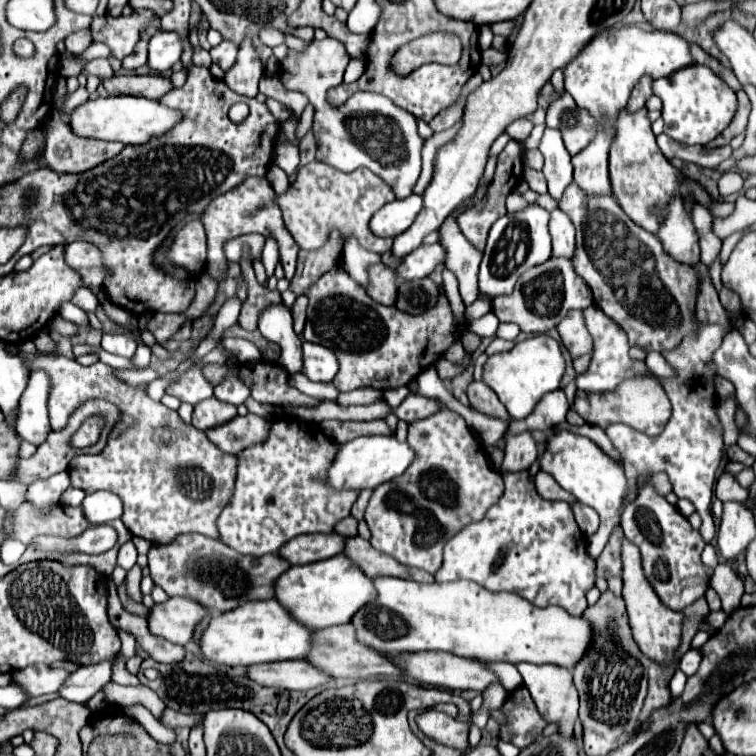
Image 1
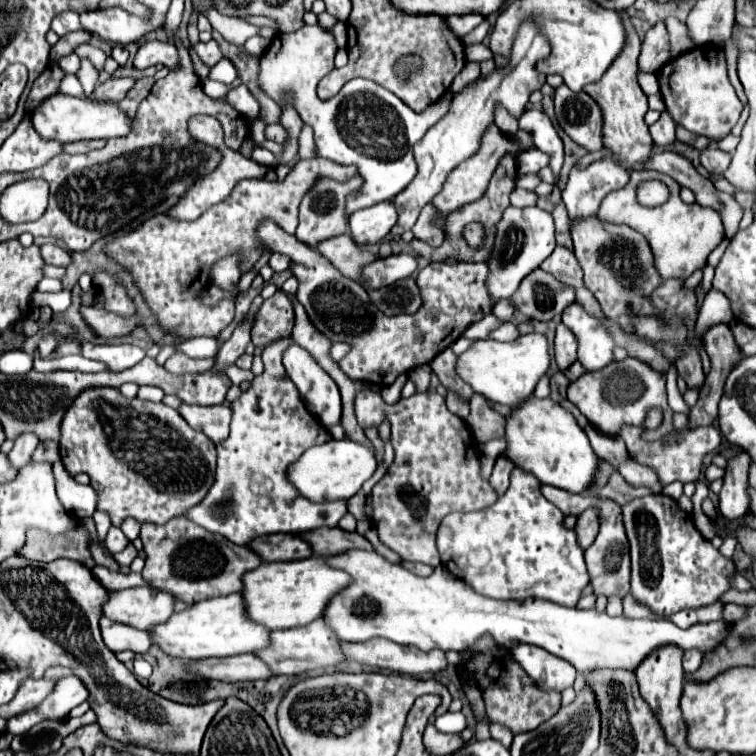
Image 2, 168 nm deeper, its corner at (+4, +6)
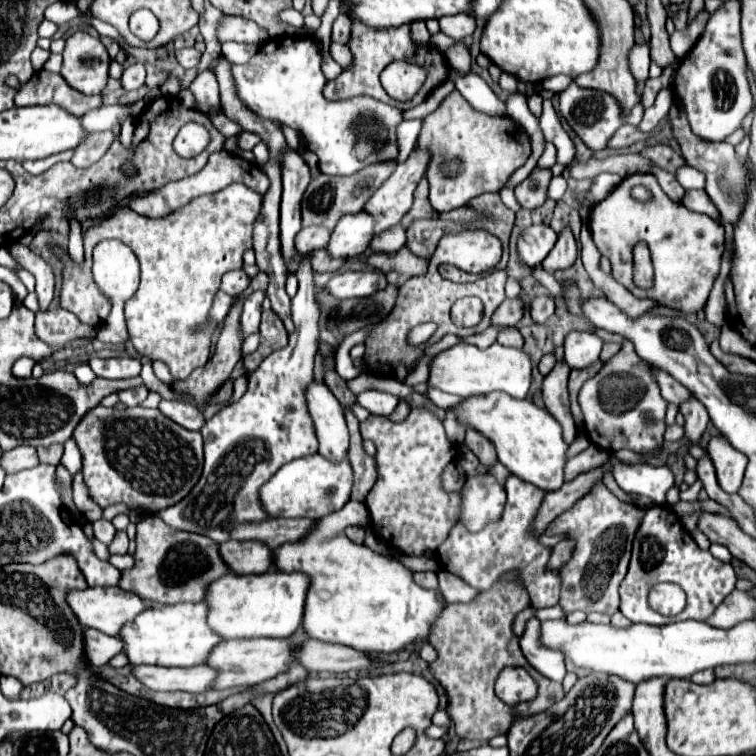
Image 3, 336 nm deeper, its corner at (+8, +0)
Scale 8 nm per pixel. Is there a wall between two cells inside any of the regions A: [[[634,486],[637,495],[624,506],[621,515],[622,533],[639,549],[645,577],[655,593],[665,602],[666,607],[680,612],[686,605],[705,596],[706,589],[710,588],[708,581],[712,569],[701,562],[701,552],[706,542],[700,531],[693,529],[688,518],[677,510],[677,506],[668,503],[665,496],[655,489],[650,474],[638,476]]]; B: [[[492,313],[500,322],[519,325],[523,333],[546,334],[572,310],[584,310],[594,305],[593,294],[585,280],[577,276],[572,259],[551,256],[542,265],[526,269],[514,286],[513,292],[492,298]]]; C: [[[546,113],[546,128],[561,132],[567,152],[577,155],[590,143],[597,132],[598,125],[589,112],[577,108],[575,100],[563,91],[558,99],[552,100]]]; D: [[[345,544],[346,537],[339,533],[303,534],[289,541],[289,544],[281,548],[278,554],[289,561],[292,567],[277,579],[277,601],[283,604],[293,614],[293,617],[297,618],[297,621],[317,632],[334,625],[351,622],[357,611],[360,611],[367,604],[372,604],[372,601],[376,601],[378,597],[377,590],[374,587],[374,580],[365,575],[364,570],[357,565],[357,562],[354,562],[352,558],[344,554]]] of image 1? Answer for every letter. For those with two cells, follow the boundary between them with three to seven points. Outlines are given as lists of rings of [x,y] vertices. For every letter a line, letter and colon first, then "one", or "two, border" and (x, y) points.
A: one
B: one
C: one
D: two, border (343, 554), (335, 553), (328, 558), (314, 562), (291, 565)

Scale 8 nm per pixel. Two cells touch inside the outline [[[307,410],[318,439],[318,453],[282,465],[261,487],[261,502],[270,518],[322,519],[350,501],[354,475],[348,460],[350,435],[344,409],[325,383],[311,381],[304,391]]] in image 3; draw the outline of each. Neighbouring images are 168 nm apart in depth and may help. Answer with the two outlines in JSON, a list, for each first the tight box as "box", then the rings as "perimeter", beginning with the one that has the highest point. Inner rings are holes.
[{"box":[304,381,350,461],"perimeter":[[[311,381],[304,391],[318,439],[318,453],[331,461],[348,459],[350,435],[344,409],[325,383]]]},{"box":[261,453,354,519],"perimeter":[[[319,453],[282,465],[271,480],[261,487],[261,502],[270,518],[322,519],[343,508],[350,501],[354,483],[348,459],[331,461]]]}]

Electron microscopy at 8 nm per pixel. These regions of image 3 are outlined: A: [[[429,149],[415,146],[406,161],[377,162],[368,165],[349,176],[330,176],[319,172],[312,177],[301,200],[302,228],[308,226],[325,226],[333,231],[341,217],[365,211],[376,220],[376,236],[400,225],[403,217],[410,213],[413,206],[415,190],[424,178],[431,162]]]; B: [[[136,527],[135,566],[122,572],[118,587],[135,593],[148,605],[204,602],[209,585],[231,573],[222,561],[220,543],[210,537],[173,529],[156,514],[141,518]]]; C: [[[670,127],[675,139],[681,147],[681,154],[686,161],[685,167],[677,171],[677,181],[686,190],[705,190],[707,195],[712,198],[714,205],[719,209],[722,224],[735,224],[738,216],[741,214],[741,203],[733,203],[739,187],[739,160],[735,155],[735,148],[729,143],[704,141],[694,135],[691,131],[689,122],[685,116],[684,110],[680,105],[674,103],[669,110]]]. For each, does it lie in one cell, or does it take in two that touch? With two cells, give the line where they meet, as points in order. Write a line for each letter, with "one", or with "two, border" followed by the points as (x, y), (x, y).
A: two, border (397, 163), (392, 173), (364, 203), (363, 210)
B: one
C: two, border (686, 164), (693, 166), (704, 175), (705, 189)

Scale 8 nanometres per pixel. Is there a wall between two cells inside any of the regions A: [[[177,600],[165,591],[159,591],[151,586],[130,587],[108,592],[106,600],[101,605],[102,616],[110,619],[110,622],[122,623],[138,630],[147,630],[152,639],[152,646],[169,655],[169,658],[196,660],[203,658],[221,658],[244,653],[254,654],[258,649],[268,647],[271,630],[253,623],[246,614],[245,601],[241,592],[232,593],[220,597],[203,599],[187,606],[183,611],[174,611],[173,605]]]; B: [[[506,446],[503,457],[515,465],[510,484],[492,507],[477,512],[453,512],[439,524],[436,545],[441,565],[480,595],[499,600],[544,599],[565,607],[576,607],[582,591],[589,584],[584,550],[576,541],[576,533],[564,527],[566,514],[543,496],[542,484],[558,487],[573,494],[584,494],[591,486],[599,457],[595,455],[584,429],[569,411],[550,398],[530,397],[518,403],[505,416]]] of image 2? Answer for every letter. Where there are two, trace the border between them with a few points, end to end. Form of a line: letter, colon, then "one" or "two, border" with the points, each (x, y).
A: two, border (174, 612), (165, 620), (153, 623), (145, 629)
B: two, border (515, 466), (532, 474), (542, 483)

